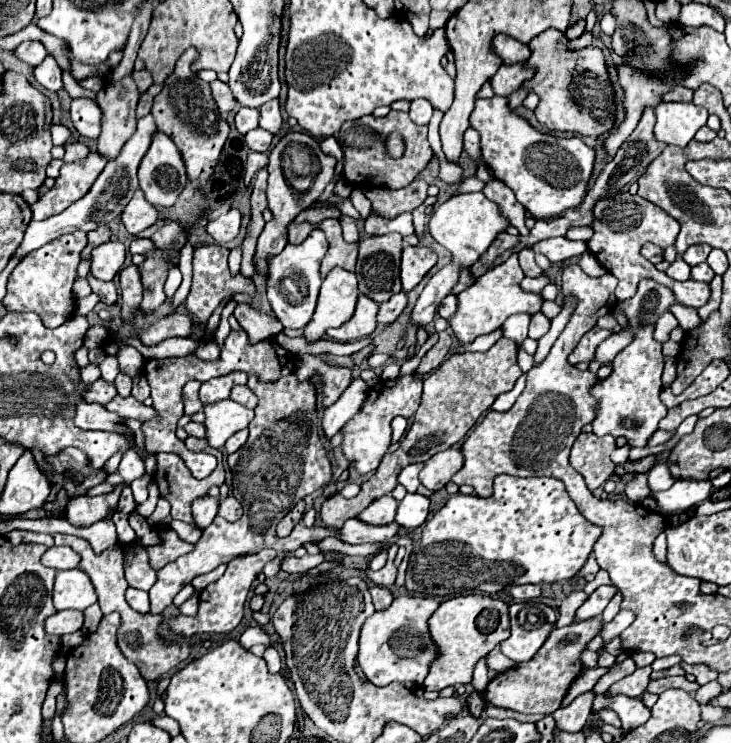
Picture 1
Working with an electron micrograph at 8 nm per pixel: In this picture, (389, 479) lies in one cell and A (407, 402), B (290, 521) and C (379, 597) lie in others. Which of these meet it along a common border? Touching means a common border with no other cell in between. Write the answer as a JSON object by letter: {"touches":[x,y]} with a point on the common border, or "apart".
{"A":{"touches":[420,398]},"B":"apart","C":"apart"}

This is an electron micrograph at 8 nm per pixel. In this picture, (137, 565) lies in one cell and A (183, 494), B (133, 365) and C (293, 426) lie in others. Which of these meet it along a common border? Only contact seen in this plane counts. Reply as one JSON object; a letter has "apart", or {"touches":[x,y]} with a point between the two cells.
{"A":"apart","B":"apart","C":{"touches":[154,581]}}

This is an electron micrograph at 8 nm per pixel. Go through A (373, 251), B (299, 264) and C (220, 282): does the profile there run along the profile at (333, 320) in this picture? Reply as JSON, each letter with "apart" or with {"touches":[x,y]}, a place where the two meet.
{"A":{"touches":[357,281]},"B":{"touches":[316,303]},"C":"apart"}

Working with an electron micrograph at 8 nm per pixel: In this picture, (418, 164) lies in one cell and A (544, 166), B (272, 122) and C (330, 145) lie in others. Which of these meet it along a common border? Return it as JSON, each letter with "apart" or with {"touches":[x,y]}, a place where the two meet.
{"A":"apart","B":"apart","C":{"touches":[340,146]}}

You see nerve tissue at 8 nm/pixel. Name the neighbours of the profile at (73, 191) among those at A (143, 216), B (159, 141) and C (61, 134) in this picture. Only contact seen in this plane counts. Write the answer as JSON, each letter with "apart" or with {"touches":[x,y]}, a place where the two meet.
{"A":"apart","B":"apart","C":"apart"}

